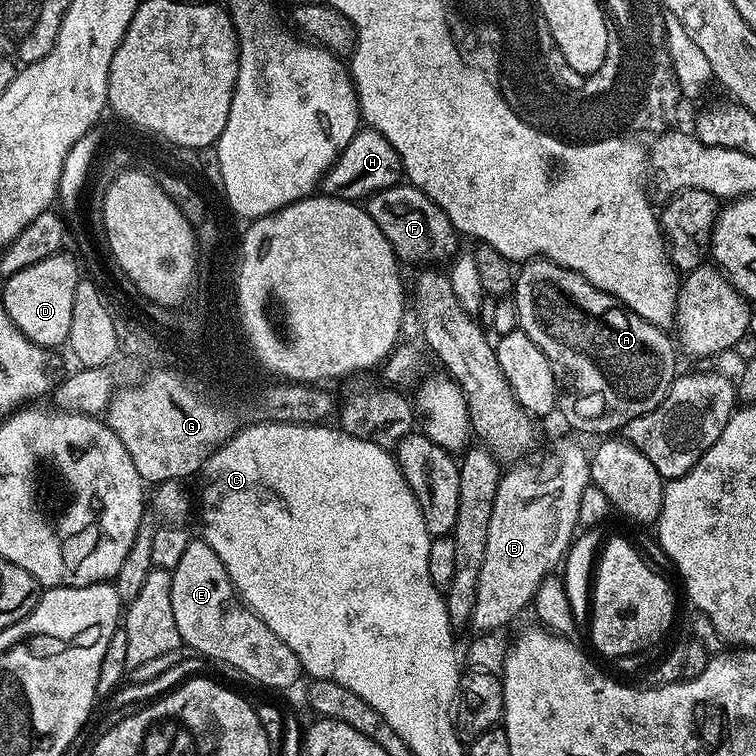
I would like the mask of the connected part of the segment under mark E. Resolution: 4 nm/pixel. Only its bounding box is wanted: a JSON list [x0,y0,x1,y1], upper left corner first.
[170,538,302,688]

